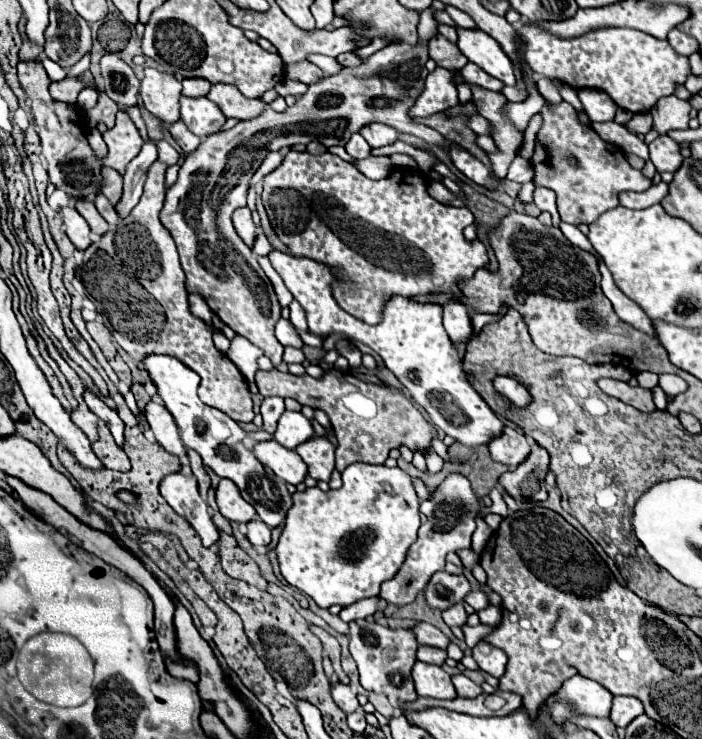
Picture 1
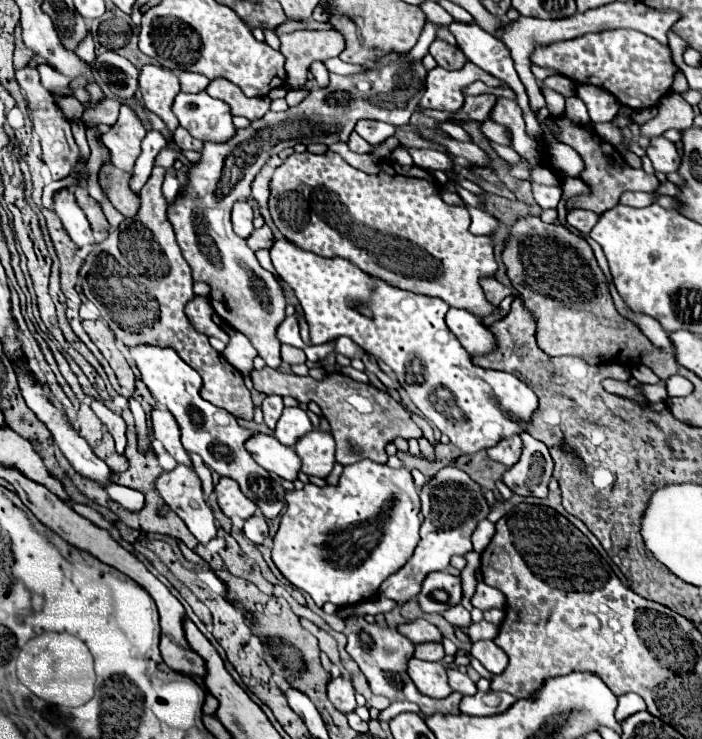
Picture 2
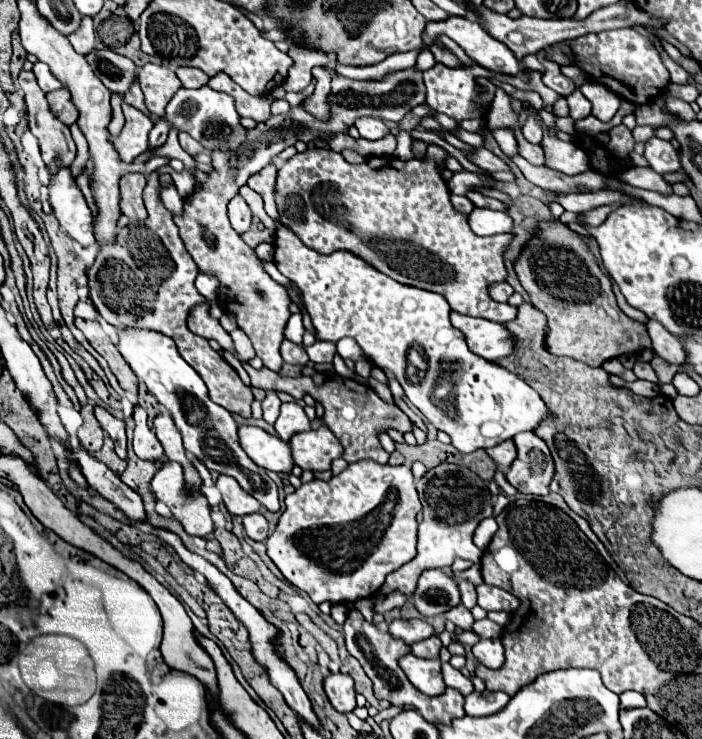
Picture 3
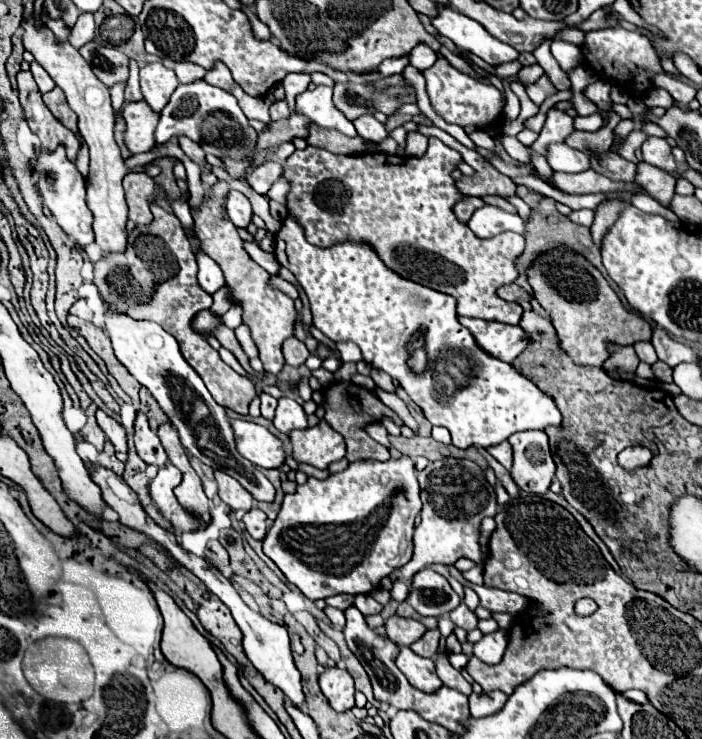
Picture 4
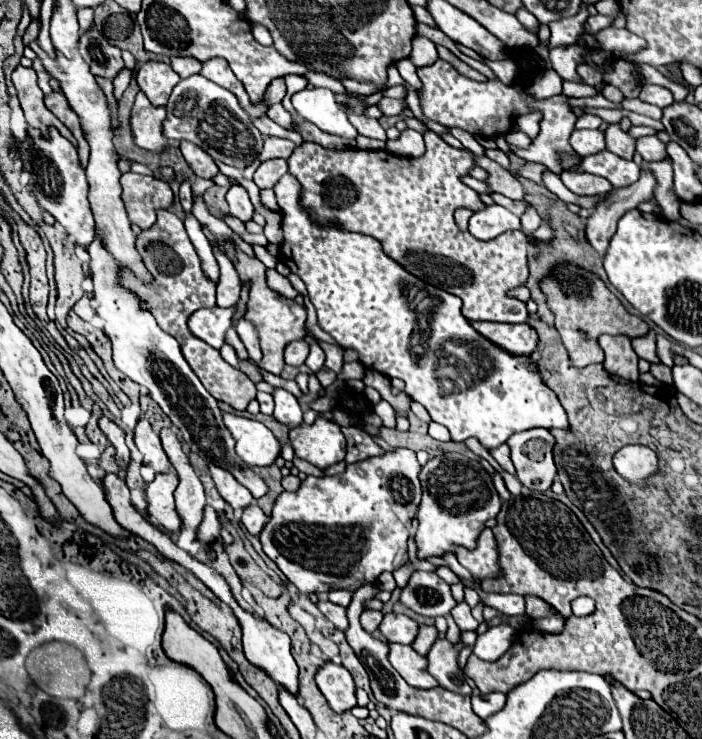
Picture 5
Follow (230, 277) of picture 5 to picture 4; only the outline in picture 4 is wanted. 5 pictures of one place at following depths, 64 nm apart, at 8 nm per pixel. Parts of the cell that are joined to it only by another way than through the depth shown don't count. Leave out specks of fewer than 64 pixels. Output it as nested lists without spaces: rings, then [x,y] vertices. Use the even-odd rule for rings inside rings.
[[[222,286],[212,298],[214,298],[214,304],[210,306],[210,312],[212,312],[212,314],[222,316],[224,312],[230,310],[230,306],[232,306],[232,298],[230,298],[230,288],[228,288],[228,286]]]

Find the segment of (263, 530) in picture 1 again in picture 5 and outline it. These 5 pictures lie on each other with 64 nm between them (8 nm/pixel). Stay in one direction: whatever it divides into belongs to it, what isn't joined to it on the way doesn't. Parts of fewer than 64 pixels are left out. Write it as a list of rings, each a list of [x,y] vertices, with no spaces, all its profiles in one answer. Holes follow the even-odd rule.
[[[252,504],[250,508],[246,508],[244,514],[242,514],[242,524],[246,526],[246,530],[252,536],[258,536],[262,532],[262,528],[266,526],[266,522],[268,522],[268,516],[256,504]]]

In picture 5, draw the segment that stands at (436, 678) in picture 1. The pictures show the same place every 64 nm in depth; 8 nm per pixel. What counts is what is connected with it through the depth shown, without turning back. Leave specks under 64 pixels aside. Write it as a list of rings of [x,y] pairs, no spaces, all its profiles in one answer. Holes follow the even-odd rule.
[[[390,644],[390,662],[410,686],[422,690],[430,690],[438,686],[438,682],[430,676],[430,672],[426,672],[426,658],[414,652],[412,646]]]

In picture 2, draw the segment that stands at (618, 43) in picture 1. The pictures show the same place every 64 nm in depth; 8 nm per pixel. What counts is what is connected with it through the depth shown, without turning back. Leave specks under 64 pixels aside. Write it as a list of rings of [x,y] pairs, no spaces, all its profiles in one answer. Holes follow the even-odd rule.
[[[606,30],[566,42],[538,46],[530,54],[530,60],[540,68],[548,68],[570,78],[574,84],[600,86],[616,96],[622,106],[634,110],[656,106],[658,100],[670,92],[674,74],[680,70],[674,64],[668,46],[638,30]]]

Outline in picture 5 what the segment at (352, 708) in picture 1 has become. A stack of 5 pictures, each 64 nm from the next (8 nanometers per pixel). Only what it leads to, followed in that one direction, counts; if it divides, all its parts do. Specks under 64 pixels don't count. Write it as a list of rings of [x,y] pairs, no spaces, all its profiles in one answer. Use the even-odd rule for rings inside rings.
[[[326,662],[316,674],[316,684],[334,712],[346,712],[356,706],[354,680],[344,666]]]

